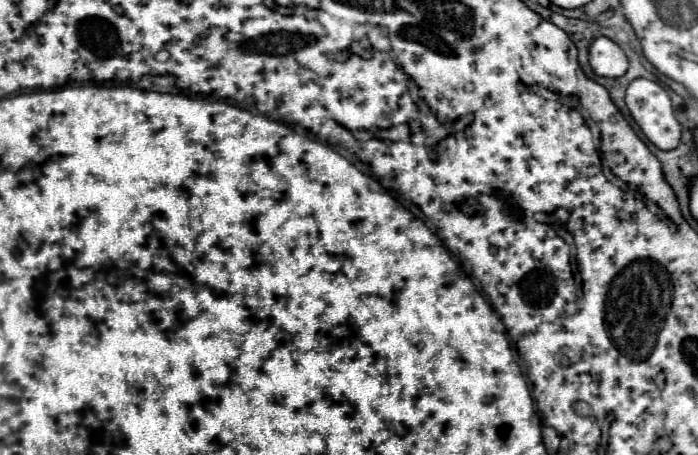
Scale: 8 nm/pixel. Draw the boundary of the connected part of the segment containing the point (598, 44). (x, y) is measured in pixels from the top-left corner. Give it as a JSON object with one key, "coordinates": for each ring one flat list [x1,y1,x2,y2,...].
{"coordinates":[[597,37,589,49,589,65,591,69,595,69,599,77,615,79,615,77,625,75,629,61,623,49,615,41,607,37]]}

